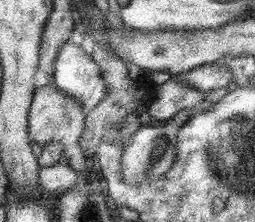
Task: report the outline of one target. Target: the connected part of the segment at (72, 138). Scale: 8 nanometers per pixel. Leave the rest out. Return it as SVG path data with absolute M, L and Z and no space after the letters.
M51 82L34 89L27 114L27 135L30 143L40 147L50 141L57 141L62 147L63 154L71 161L71 169L77 175L87 177L88 159L79 147L79 136L84 128L84 112L82 105L74 97L61 93Z

